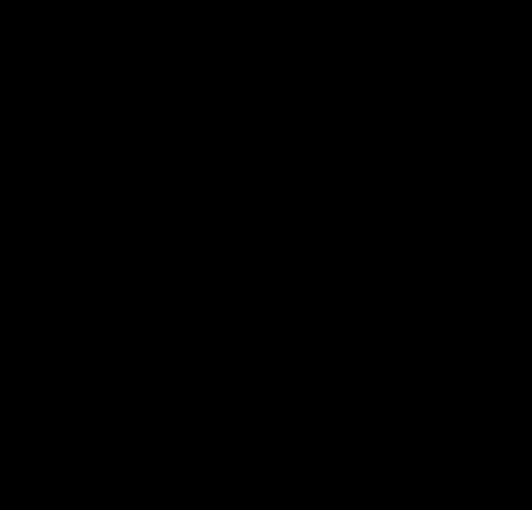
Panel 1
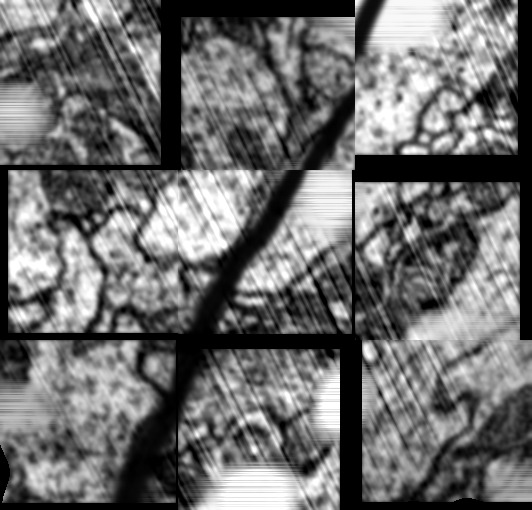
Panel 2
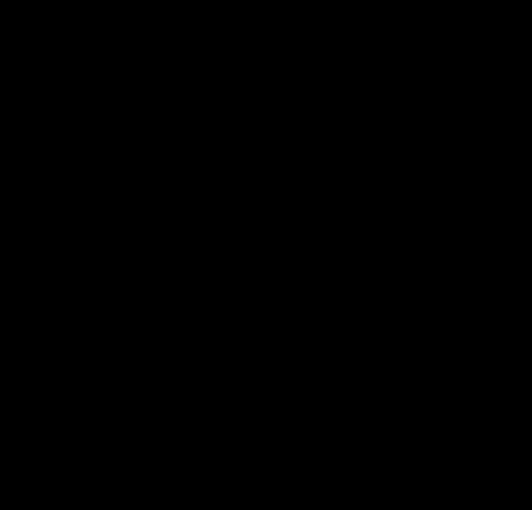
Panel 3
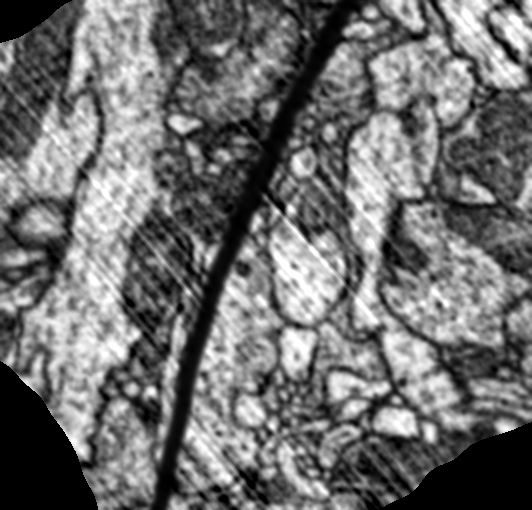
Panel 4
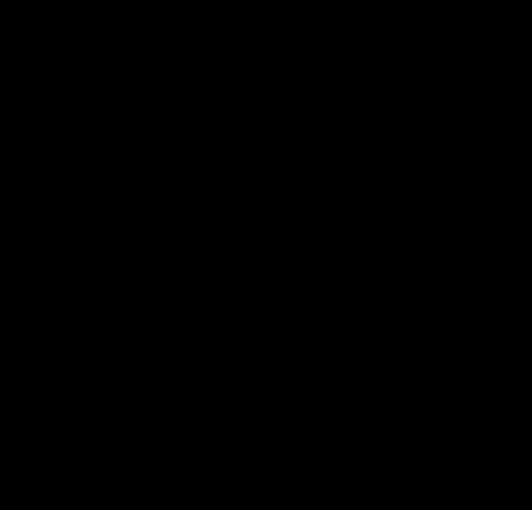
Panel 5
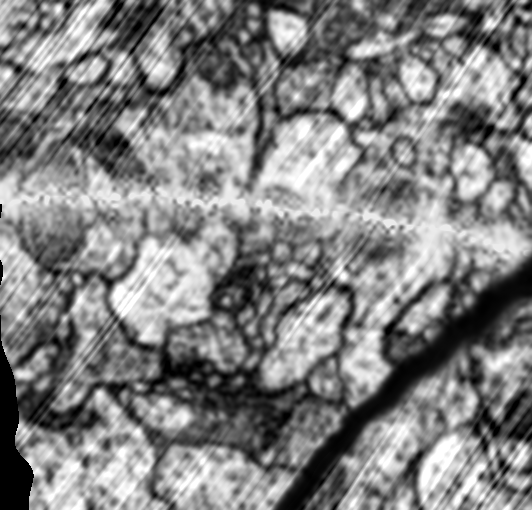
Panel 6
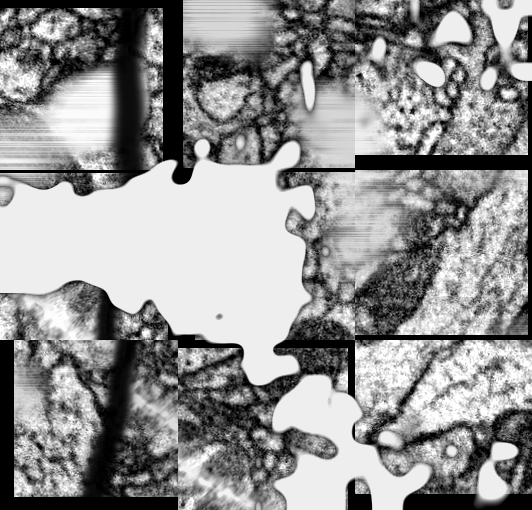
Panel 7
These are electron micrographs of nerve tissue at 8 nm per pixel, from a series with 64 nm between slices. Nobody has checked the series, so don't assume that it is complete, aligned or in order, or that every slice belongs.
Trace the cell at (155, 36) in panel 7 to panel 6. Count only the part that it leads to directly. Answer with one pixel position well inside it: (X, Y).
(288, 30)

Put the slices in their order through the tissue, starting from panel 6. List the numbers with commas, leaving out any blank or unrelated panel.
6, 2, 4, 7

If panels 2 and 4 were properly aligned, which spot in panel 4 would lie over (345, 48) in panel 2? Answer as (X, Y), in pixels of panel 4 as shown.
(359, 387)

